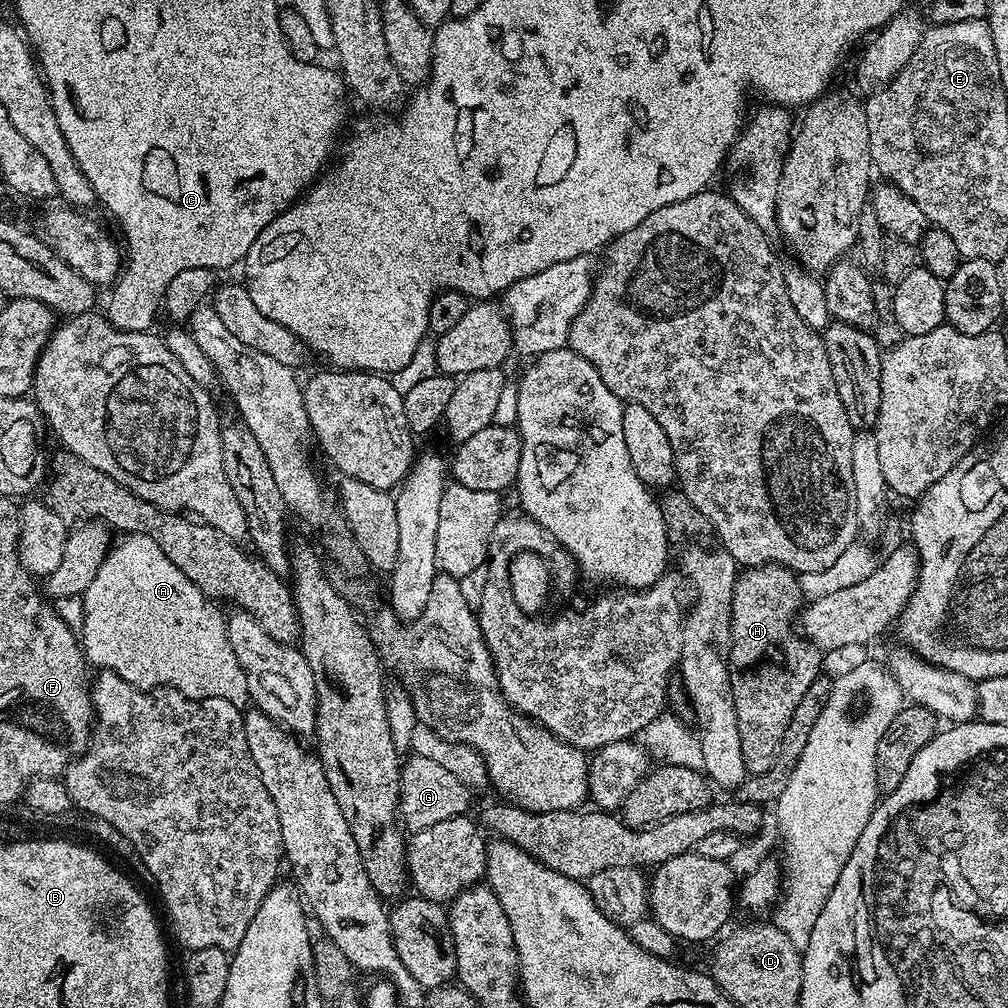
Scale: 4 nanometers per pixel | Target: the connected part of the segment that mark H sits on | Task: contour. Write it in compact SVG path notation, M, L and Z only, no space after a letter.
M765 564L763 568L744 568L736 577L732 594L730 647L726 655L729 662L728 682L732 690L734 710L738 714L738 738L742 738L742 758L750 776L766 774L766 770L770 770L782 742L782 733L786 731L798 702L802 702L806 690L810 690L810 686L822 674L821 649L794 631L794 621L802 608L802 593L797 577L797 573L778 564Z

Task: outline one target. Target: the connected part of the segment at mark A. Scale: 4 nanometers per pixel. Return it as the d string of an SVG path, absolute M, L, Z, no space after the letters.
M137 536L133 538L124 538L120 545L113 547L109 551L108 557L104 560L102 566L98 570L98 574L94 578L94 582L90 582L90 586L84 591L82 603L84 603L84 636L82 632L82 647L84 650L84 658L89 665L95 666L97 669L105 672L113 672L121 676L126 682L130 682L130 686L135 688L143 688L151 690L154 688L176 688L184 696L188 696L192 700L205 700L206 698L226 698L226 702L230 702L234 706L238 706L242 710L247 709L250 704L248 687L246 686L246 674L242 670L242 666L238 666L238 658L234 658L234 649L230 646L230 638L228 637L228 625L225 617L220 617L220 612L215 603L209 602L198 590L198 586L194 586L194 582L190 582L186 578L186 574L182 574L182 570L178 566L174 566L174 562L170 562L170 558L166 558L166 554L162 554L162 546L158 546L158 542L154 542L148 536Z

